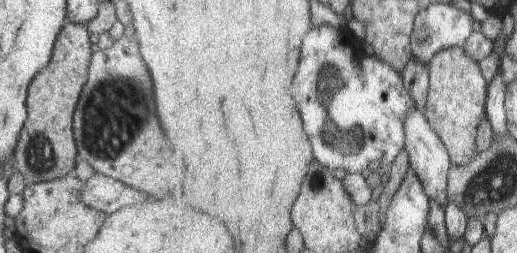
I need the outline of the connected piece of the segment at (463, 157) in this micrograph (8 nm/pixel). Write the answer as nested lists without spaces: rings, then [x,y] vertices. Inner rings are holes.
[[[465,47],[441,51],[430,64],[432,87],[426,115],[435,130],[446,142],[457,165],[471,164],[481,152],[480,126],[488,116],[490,85],[479,62],[468,54]]]

